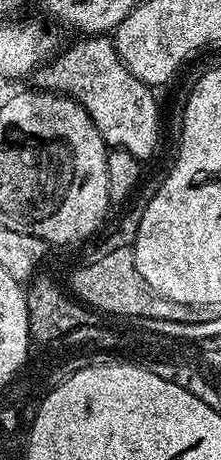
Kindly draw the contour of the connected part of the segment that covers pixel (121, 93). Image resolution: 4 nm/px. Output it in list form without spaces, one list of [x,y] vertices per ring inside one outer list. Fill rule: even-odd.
[[[84,35],[76,40],[80,41],[74,42],[56,62],[35,70],[34,78],[40,84],[37,86],[74,98],[98,127],[105,145],[125,149],[141,159],[154,156],[160,145],[160,105],[152,94],[155,92],[125,67],[111,36]]]

